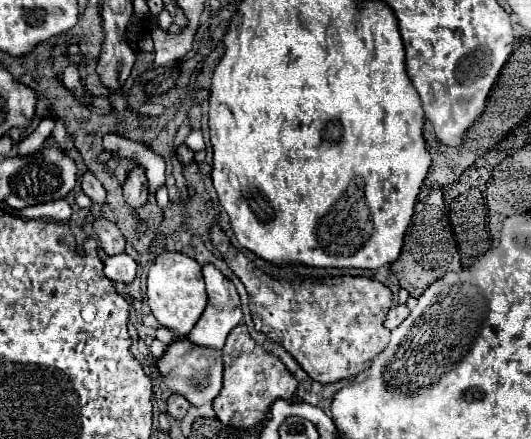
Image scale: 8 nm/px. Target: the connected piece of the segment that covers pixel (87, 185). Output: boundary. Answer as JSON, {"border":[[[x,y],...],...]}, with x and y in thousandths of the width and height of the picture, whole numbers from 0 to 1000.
{"border":[[[162,390],[154,399],[154,435],[181,462],[196,462],[200,458],[200,435],[196,435],[192,417],[169,390]]]}

